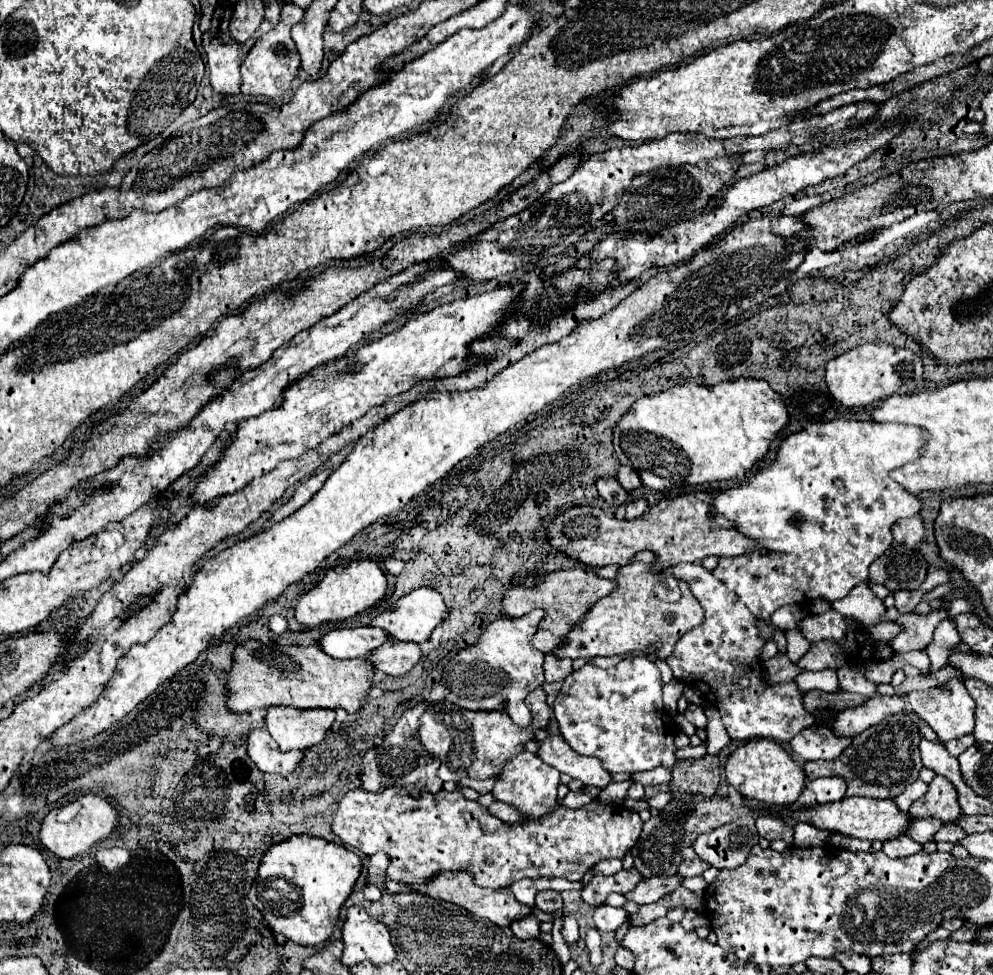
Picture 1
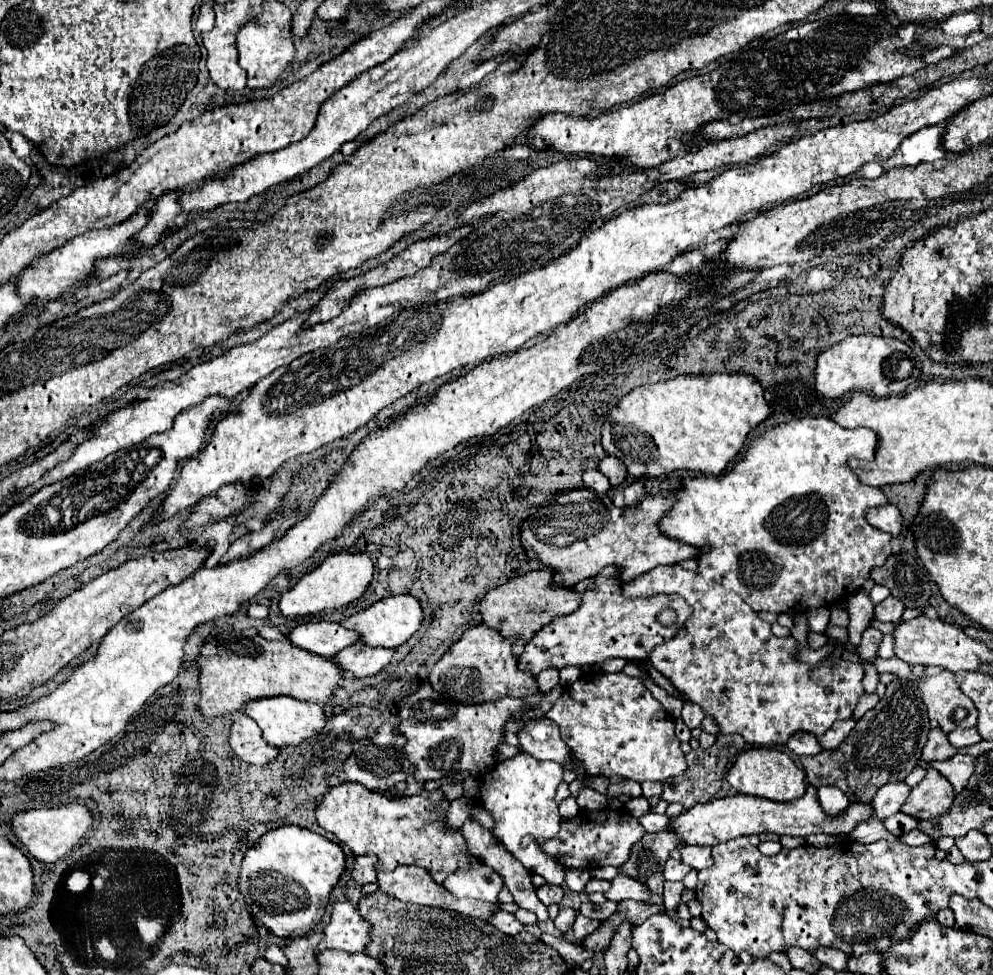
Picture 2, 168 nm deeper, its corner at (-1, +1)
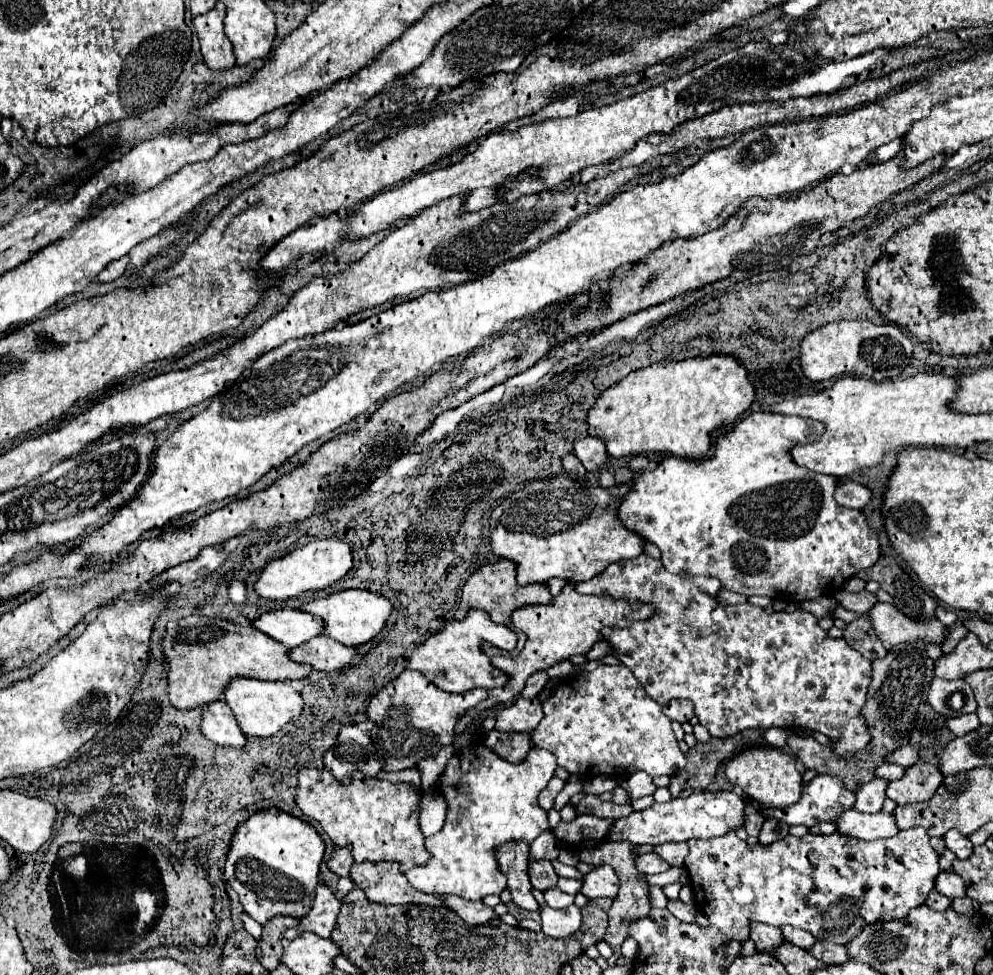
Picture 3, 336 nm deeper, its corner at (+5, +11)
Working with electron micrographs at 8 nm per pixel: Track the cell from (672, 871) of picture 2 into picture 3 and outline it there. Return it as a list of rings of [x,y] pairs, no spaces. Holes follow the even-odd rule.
[[[645,853],[645,855],[641,855],[639,859],[637,859],[637,869],[641,871],[641,873],[647,873],[647,875],[655,875],[655,873],[663,873],[663,871],[667,871],[671,865],[665,861],[665,859],[661,859],[657,853]]]

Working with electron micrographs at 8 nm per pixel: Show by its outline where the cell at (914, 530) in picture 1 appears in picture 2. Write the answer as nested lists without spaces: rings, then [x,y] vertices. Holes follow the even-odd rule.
[[[887,503],[887,505],[881,505],[881,507],[873,507],[869,511],[865,511],[865,519],[881,529],[881,531],[887,531],[891,535],[897,535],[901,531],[901,513],[895,505]]]

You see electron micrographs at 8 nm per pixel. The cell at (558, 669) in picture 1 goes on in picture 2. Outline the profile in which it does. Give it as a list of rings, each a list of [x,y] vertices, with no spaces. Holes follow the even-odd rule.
[[[541,671],[537,675],[537,687],[541,693],[549,693],[559,683],[559,671]]]

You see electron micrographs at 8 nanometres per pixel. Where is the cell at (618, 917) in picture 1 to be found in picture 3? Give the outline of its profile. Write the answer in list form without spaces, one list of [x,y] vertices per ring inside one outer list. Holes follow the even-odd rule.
[[[569,905],[563,911],[555,911],[551,907],[539,907],[543,919],[543,933],[551,937],[569,937],[581,927],[581,909],[577,905]]]

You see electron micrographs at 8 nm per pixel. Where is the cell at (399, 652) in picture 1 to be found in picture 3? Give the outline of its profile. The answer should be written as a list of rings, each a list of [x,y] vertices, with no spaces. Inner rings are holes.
[[[319,635],[307,641],[307,645],[299,645],[291,649],[291,659],[297,663],[309,663],[321,671],[341,671],[351,665],[357,657],[357,649],[349,645],[341,645],[333,637]]]

